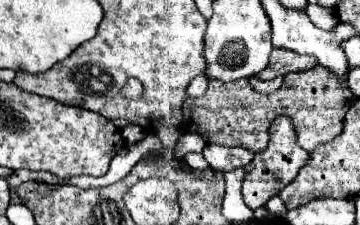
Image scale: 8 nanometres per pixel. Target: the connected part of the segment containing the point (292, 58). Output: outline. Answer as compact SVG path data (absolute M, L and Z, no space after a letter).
M273 48L269 64L263 72L259 72L257 78L261 80L273 80L277 76L287 76L291 72L305 72L317 66L315 56L301 56L297 52L287 52L283 48Z

